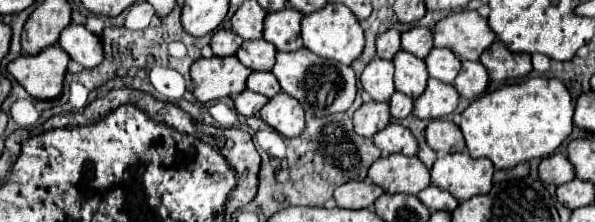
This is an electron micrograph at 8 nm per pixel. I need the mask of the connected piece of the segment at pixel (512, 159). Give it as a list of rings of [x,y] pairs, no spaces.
[[[536,77],[502,85],[500,89],[474,99],[462,113],[460,129],[466,139],[466,151],[472,159],[486,157],[496,169],[512,169],[534,157],[542,159],[552,155],[572,133],[572,115],[574,105],[564,83],[558,79]]]

